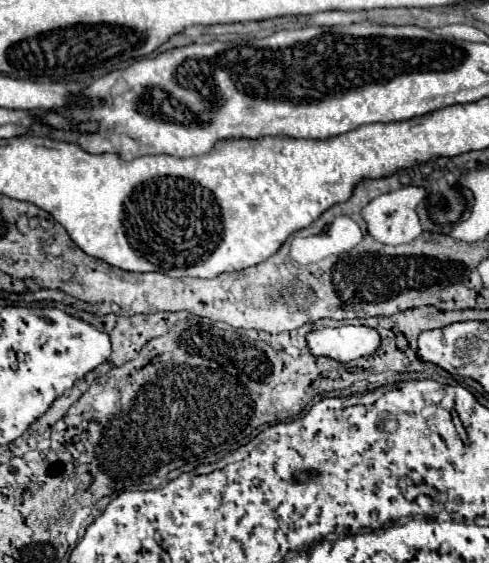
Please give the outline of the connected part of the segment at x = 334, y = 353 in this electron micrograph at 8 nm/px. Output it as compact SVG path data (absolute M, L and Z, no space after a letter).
M351 325L339 329L321 329L307 335L307 345L313 355L327 355L343 363L373 354L380 342L380 335L375 329Z

